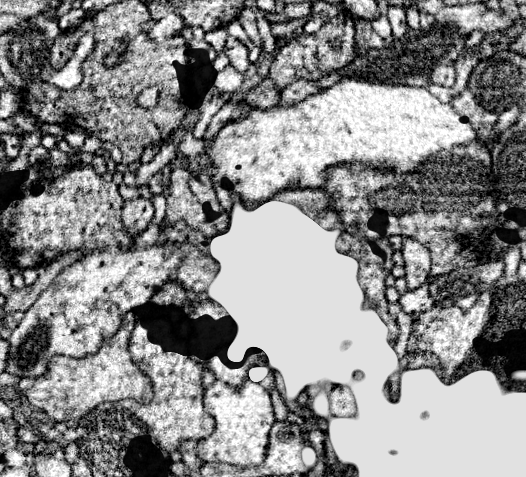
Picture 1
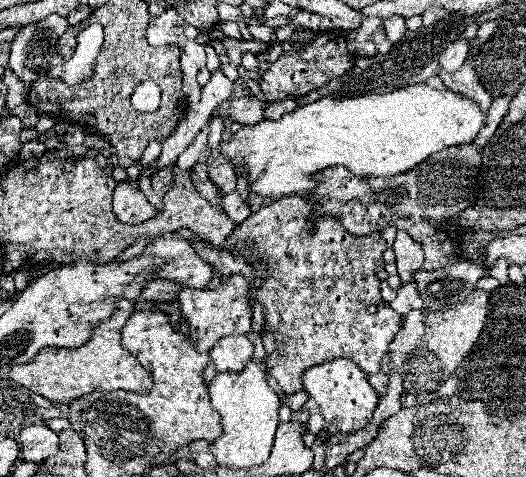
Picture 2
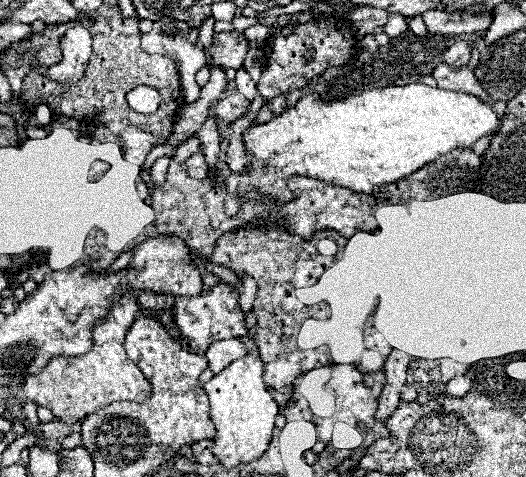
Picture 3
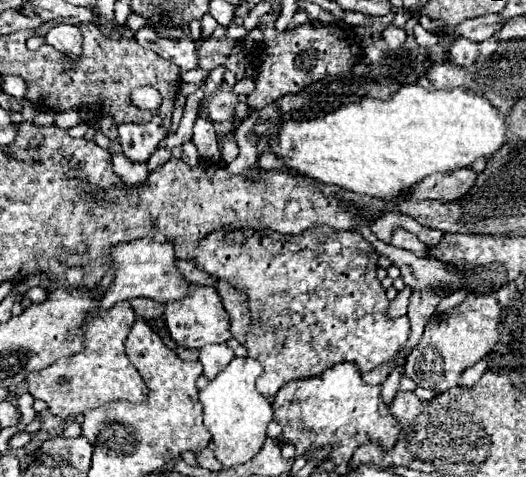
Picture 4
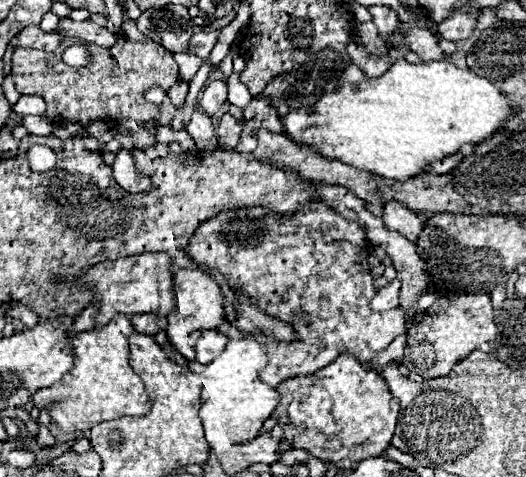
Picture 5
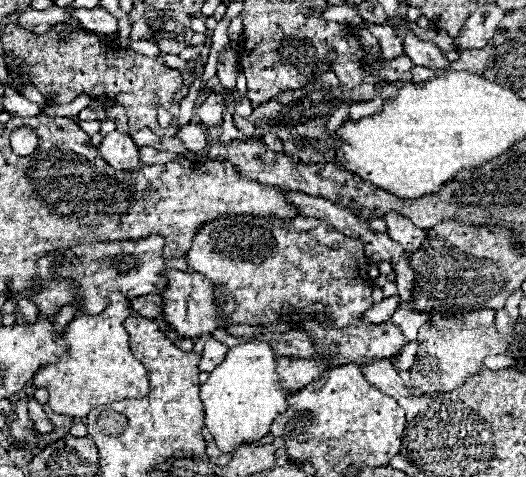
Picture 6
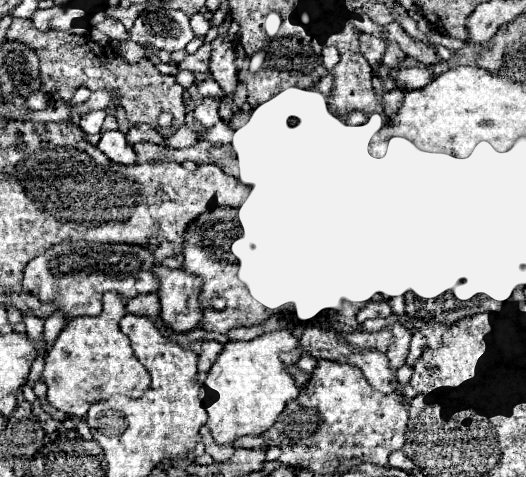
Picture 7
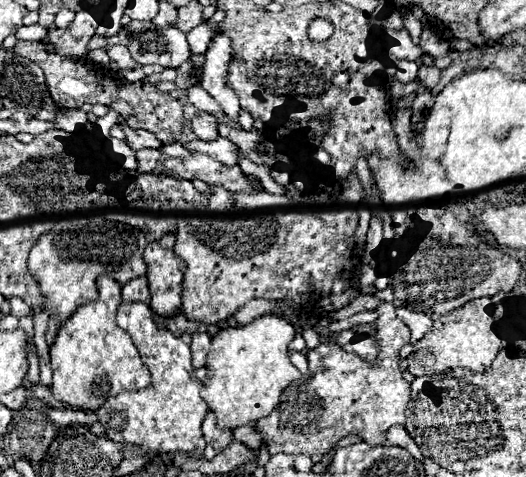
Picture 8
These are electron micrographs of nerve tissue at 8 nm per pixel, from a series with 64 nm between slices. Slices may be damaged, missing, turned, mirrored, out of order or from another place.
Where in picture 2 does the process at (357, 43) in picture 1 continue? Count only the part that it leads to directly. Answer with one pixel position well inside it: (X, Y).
(360, 46)

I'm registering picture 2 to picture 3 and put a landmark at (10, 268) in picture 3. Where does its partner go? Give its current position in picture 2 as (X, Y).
(1, 274)

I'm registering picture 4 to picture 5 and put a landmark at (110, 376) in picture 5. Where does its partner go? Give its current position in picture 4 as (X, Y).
(107, 361)

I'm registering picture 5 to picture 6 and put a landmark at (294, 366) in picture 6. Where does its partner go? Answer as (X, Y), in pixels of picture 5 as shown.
(290, 357)

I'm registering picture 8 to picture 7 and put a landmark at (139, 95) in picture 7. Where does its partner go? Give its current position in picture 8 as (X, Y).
(141, 109)

